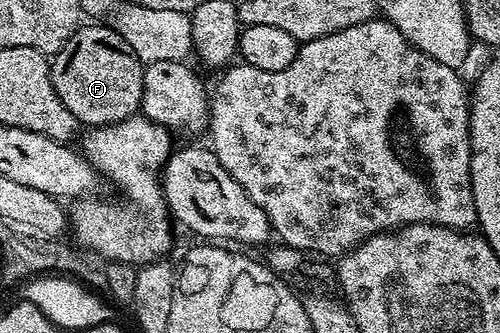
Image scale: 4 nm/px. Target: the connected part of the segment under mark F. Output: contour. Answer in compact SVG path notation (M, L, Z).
M95 21L79 26L73 37L61 45L50 64L57 97L61 97L65 109L88 128L120 123L142 108L145 64L111 27Z

